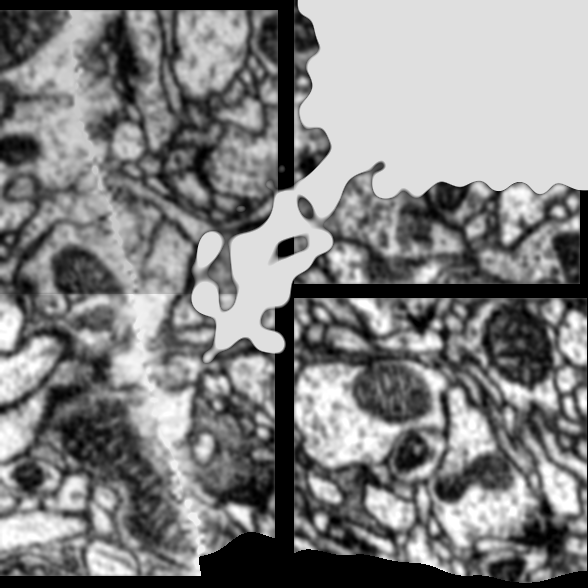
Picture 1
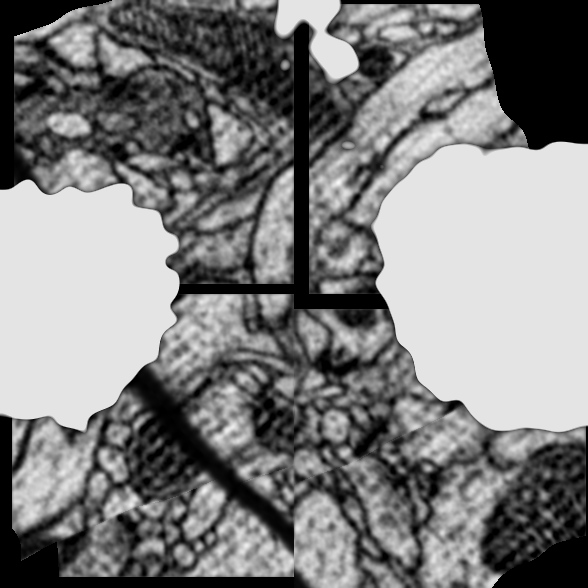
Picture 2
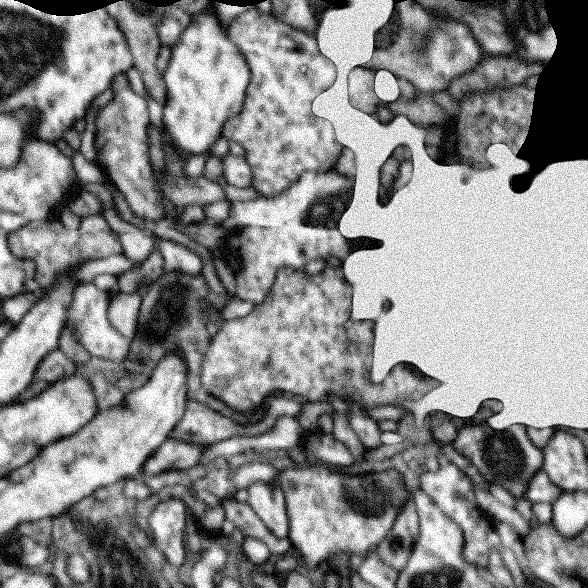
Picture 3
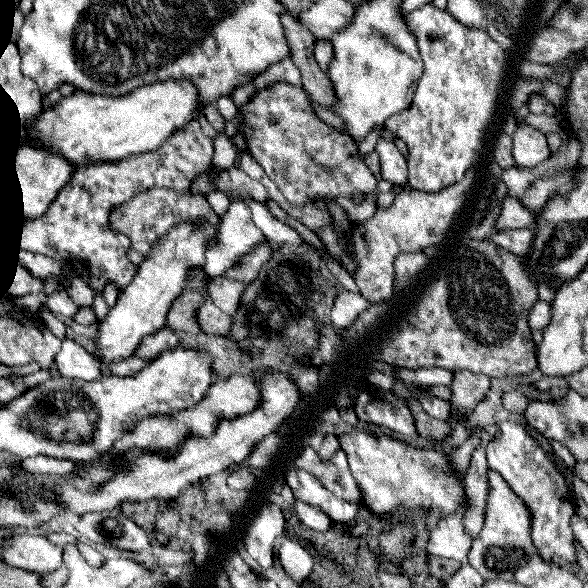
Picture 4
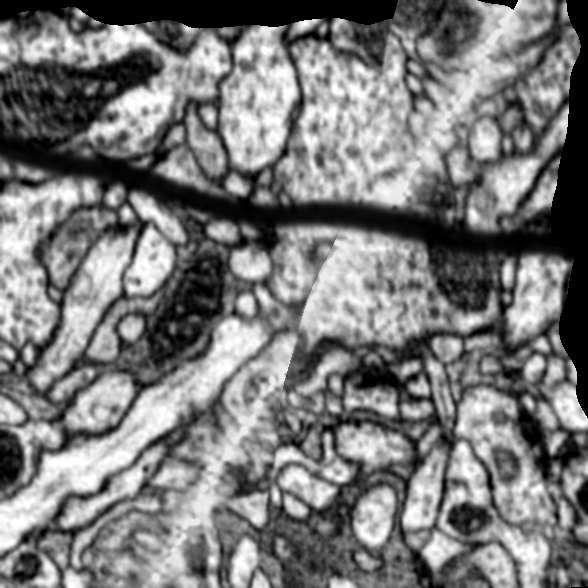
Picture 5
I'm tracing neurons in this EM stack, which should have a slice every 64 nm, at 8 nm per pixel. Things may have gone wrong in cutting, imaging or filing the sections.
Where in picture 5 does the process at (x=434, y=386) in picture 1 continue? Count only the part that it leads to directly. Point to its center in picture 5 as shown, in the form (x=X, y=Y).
(x=377, y=448)

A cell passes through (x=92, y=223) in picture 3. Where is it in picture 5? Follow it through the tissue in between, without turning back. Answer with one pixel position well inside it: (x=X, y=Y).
(x=154, y=262)

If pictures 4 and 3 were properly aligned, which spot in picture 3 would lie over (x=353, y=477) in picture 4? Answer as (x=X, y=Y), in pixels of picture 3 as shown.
(x=292, y=515)

